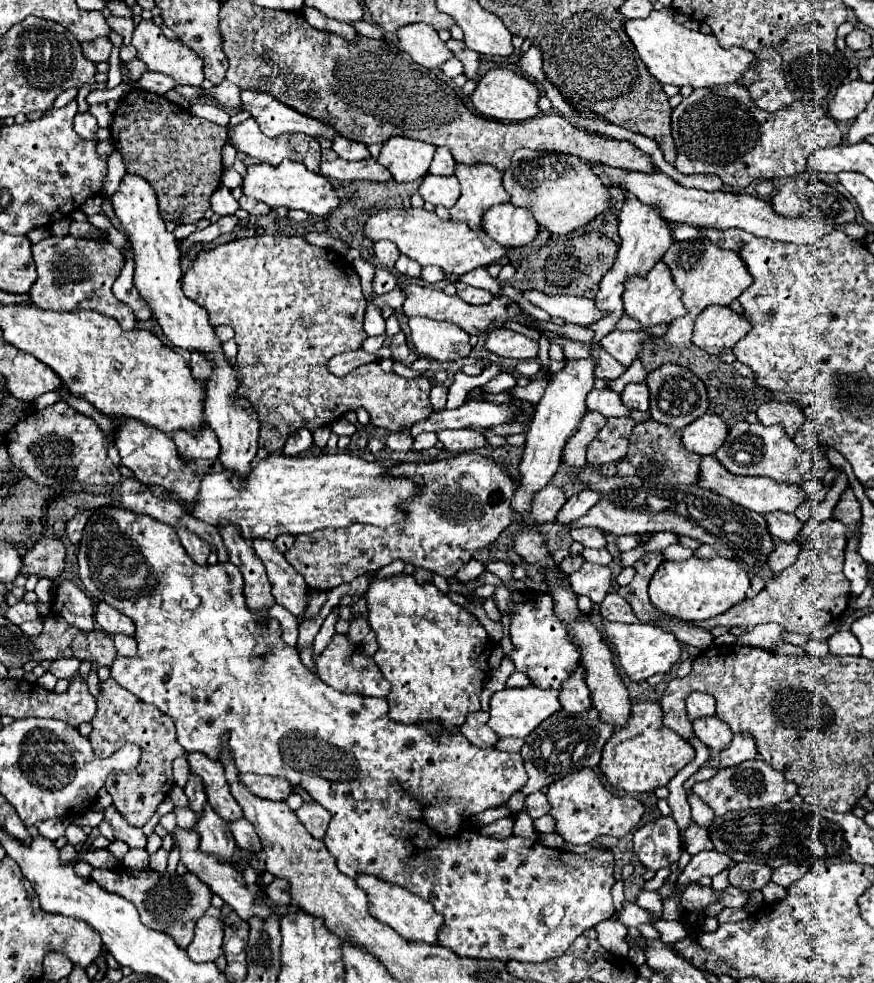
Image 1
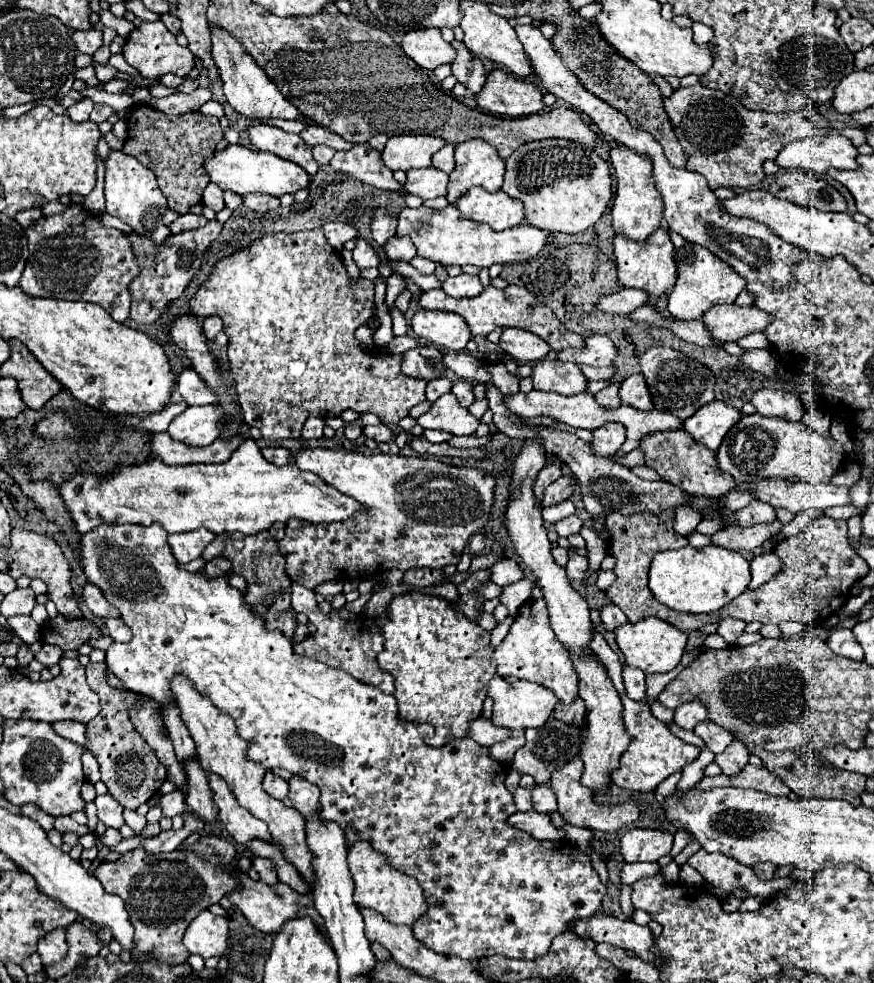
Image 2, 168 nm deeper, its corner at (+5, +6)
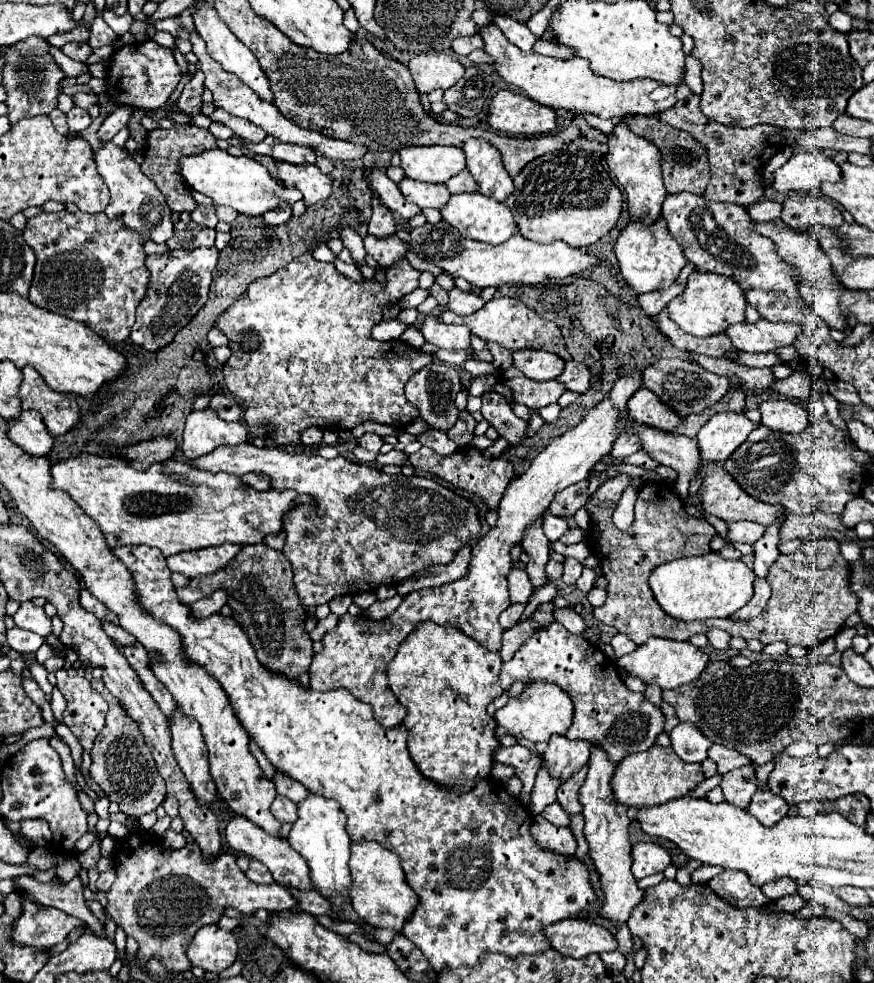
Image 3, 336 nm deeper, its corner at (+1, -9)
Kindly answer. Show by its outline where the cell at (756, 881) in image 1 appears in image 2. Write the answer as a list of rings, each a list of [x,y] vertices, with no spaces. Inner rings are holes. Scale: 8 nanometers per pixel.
[[[761,863],[761,865],[755,865],[753,871],[755,871],[755,875],[757,875],[759,879],[773,879],[773,875],[775,875],[775,871],[777,871],[777,865]]]

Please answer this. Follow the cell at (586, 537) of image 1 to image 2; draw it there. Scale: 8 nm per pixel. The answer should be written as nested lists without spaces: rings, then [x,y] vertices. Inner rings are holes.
[[[571,515],[571,517],[567,517],[565,521],[555,523],[555,531],[559,533],[559,537],[569,537],[569,535],[573,535],[573,533],[579,533],[581,527],[583,527],[583,521],[581,521],[577,515]]]

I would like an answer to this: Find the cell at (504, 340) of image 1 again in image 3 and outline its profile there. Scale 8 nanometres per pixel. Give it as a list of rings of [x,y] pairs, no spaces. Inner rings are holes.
[[[515,350],[513,366],[533,380],[553,380],[559,376],[565,362],[545,350]]]

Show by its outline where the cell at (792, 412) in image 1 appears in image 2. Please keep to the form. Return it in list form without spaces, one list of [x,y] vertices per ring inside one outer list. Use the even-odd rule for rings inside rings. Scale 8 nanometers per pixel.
[[[765,387],[759,389],[753,397],[751,403],[757,407],[757,413],[761,415],[771,415],[771,417],[783,417],[787,421],[801,421],[803,417],[803,405],[797,393],[775,389],[775,387]]]

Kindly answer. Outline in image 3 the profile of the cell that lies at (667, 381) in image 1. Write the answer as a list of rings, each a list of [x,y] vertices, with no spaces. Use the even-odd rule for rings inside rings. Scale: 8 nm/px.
[[[659,360],[643,370],[643,384],[659,396],[663,404],[667,404],[671,410],[675,410],[681,420],[685,420],[691,414],[701,414],[715,402],[719,402],[725,392],[729,390],[729,380],[717,374],[711,374],[703,370],[695,362],[685,360]]]

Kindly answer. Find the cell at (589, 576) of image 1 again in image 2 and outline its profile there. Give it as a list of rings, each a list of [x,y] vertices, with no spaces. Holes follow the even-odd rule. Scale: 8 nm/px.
[[[569,549],[569,561],[565,565],[569,581],[583,581],[585,573],[587,573],[587,567],[589,567],[587,557],[579,555],[575,549]]]

